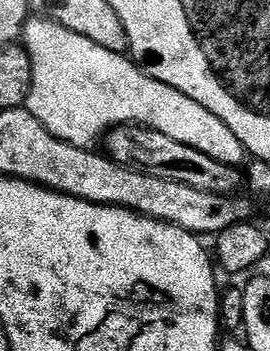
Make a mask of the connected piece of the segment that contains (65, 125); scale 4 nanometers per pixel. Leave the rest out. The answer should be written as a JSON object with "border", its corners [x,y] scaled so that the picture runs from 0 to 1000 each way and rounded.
{"border":[[[104,51],[100,88],[107,108],[93,131],[122,174],[122,242],[100,279],[96,313],[115,316],[122,333],[137,333],[137,345],[152,345],[152,356],[167,356],[167,368],[181,368],[181,379],[196,379],[226,402],[274,419],[337,425],[411,365],[511,356],[581,379],[611,379],[611,390],[641,390],[641,402],[670,402],[670,413],[700,413],[744,436],[774,436],[789,459],[819,459],[852,476],[885,476],[896,453],[919,450],[893,402],[878,402],[878,379],[863,379],[863,368],[848,368],[848,356],[833,356],[819,333],[789,333],[789,322],[774,322],[759,299],[730,299],[715,276],[685,276],[685,265],[552,219],[467,154],[374,140],[374,128],[330,117],[330,105],[300,105],[300,94],[241,83],[200,54]]]}

